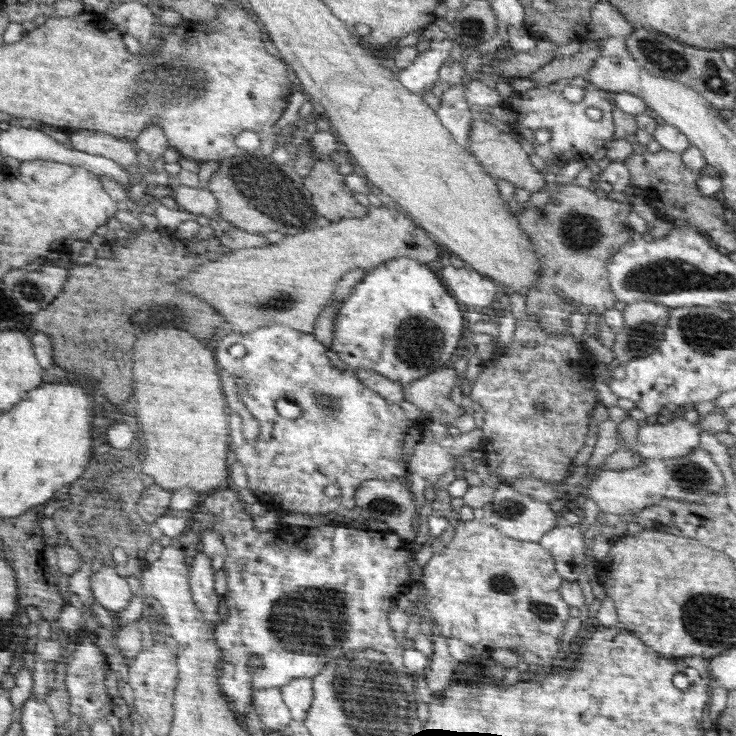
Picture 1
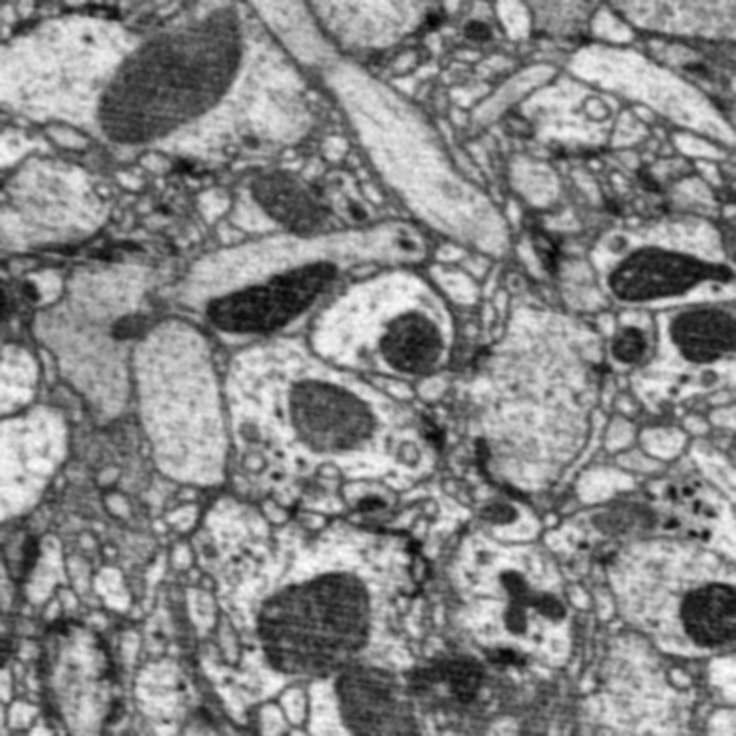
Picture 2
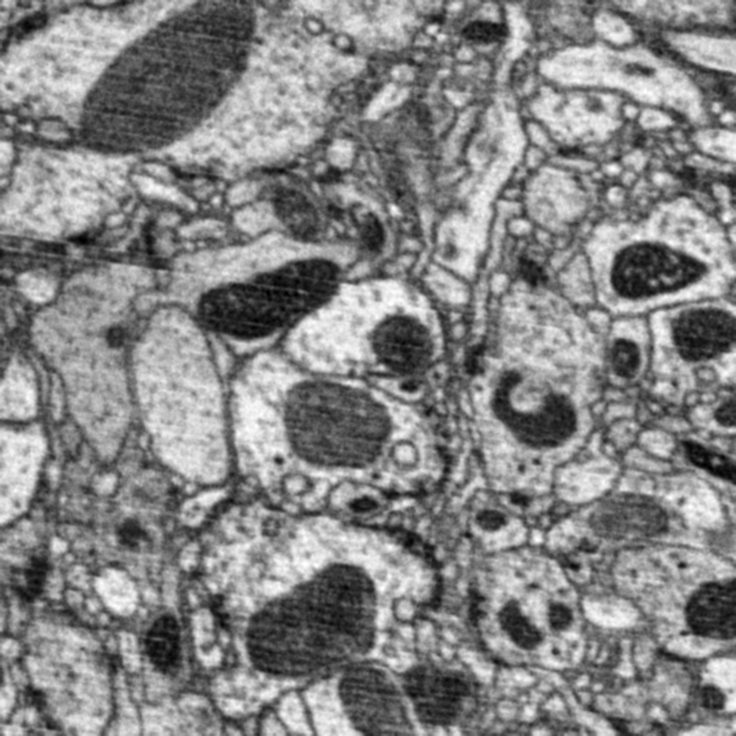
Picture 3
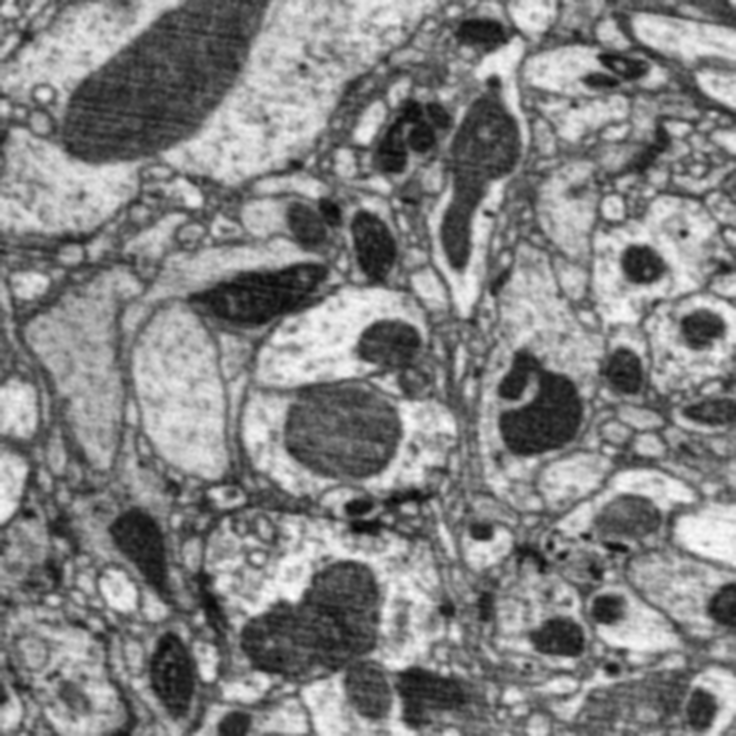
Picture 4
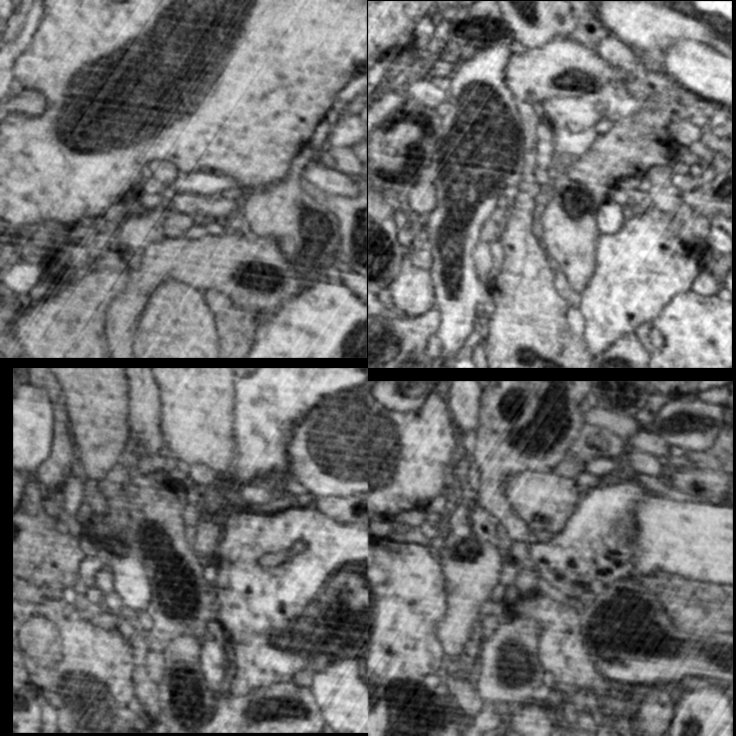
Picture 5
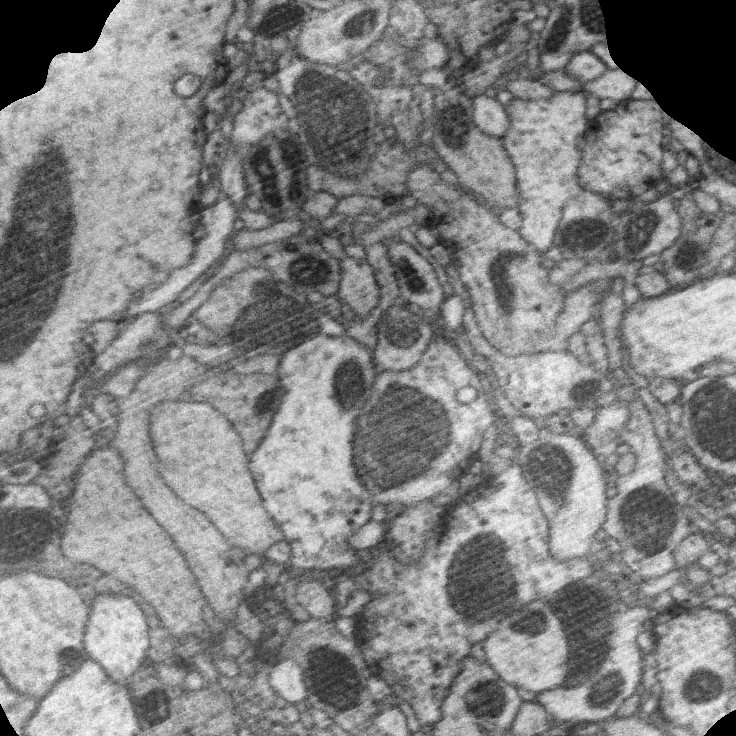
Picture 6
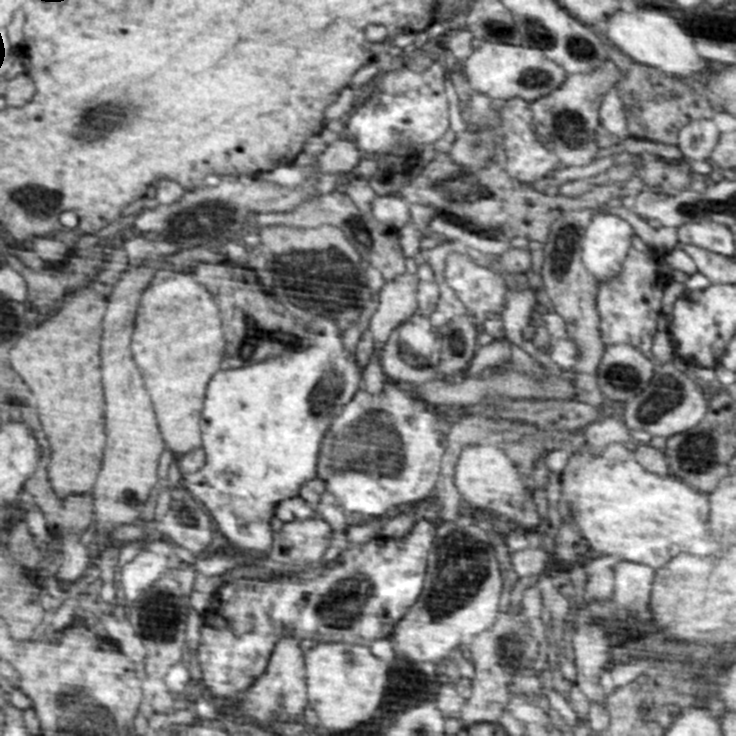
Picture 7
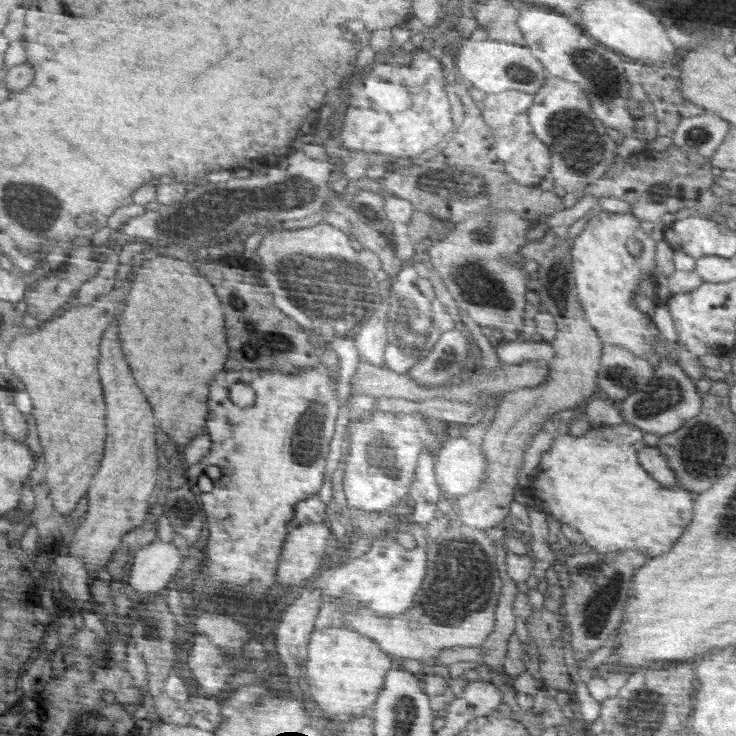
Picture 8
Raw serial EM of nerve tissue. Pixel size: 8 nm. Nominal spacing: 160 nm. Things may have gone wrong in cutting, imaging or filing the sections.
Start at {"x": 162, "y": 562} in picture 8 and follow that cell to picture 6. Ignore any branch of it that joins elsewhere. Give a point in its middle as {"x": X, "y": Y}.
{"x": 286, "y": 678}

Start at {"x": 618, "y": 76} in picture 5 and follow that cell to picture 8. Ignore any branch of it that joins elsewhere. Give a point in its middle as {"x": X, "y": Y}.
{"x": 493, "y": 66}

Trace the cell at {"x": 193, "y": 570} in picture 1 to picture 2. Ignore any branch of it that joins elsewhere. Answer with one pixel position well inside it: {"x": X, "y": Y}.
{"x": 201, "y": 610}

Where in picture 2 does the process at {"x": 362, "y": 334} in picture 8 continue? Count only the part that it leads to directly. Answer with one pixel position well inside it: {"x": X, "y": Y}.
{"x": 464, "y": 291}

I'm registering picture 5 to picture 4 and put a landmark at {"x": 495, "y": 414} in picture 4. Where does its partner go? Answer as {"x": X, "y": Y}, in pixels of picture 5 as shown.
{"x": 491, "y": 427}

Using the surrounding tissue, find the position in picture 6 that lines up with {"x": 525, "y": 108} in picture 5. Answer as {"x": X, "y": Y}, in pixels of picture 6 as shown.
{"x": 355, "y": 62}

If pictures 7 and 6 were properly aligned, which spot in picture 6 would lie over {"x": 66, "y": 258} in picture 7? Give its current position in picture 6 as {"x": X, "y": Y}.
{"x": 56, "y": 447}

